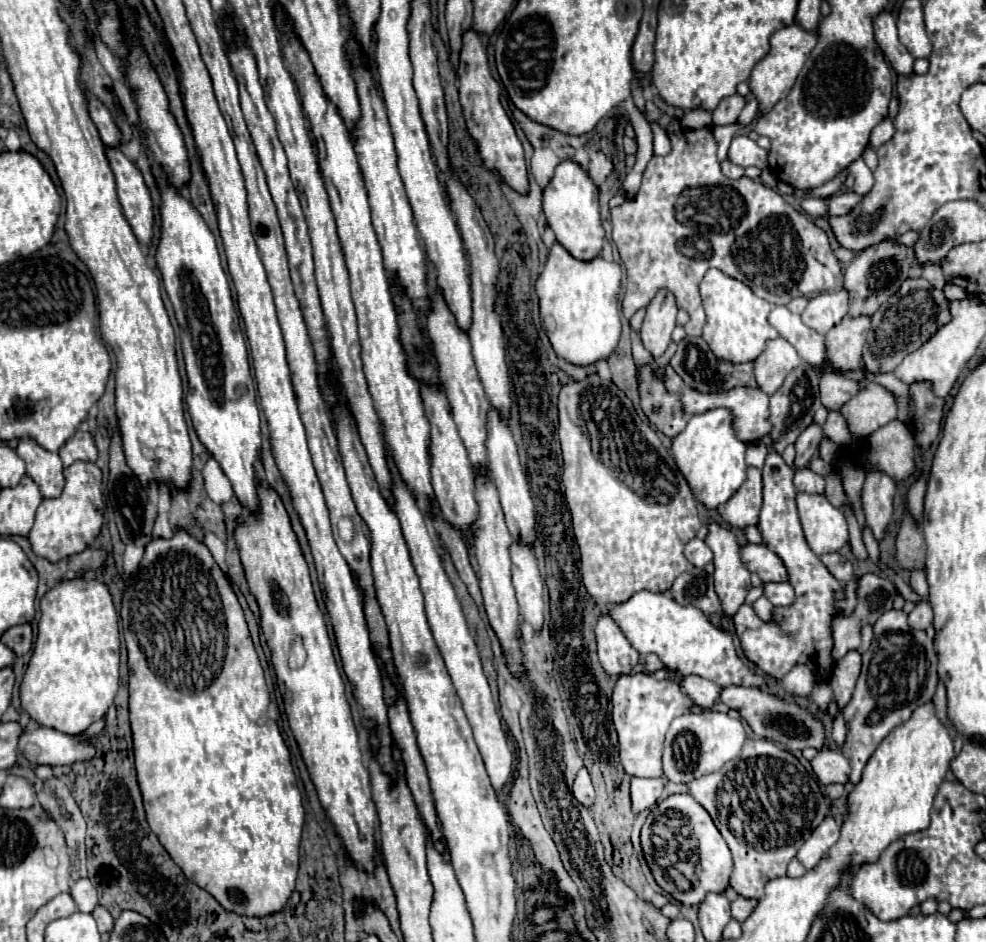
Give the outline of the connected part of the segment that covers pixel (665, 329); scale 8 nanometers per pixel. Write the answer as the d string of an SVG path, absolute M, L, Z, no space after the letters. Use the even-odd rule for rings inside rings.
M660 291L660 295L656 295L656 299L648 305L640 335L642 335L644 347L654 357L660 357L670 345L672 341L670 335L672 335L672 329L676 327L676 313L678 313L678 307L672 299L672 293L668 291Z

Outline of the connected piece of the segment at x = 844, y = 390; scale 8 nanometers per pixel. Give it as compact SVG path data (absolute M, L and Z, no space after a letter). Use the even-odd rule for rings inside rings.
M826 373L820 379L822 405L830 411L838 411L846 401L864 389L866 381L854 381L840 373Z

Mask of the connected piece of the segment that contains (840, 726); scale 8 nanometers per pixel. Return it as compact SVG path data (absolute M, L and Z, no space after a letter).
M838 713L838 717L836 717L836 721L834 721L832 739L834 739L834 743L836 743L838 747L842 747L844 739L846 739L846 725L844 725L844 719L842 719L842 715L840 715L840 713Z

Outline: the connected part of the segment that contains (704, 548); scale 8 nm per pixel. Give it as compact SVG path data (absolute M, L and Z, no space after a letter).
M692 539L684 547L684 557L694 565L694 567L704 567L706 563L712 561L712 549L706 545L702 539Z

